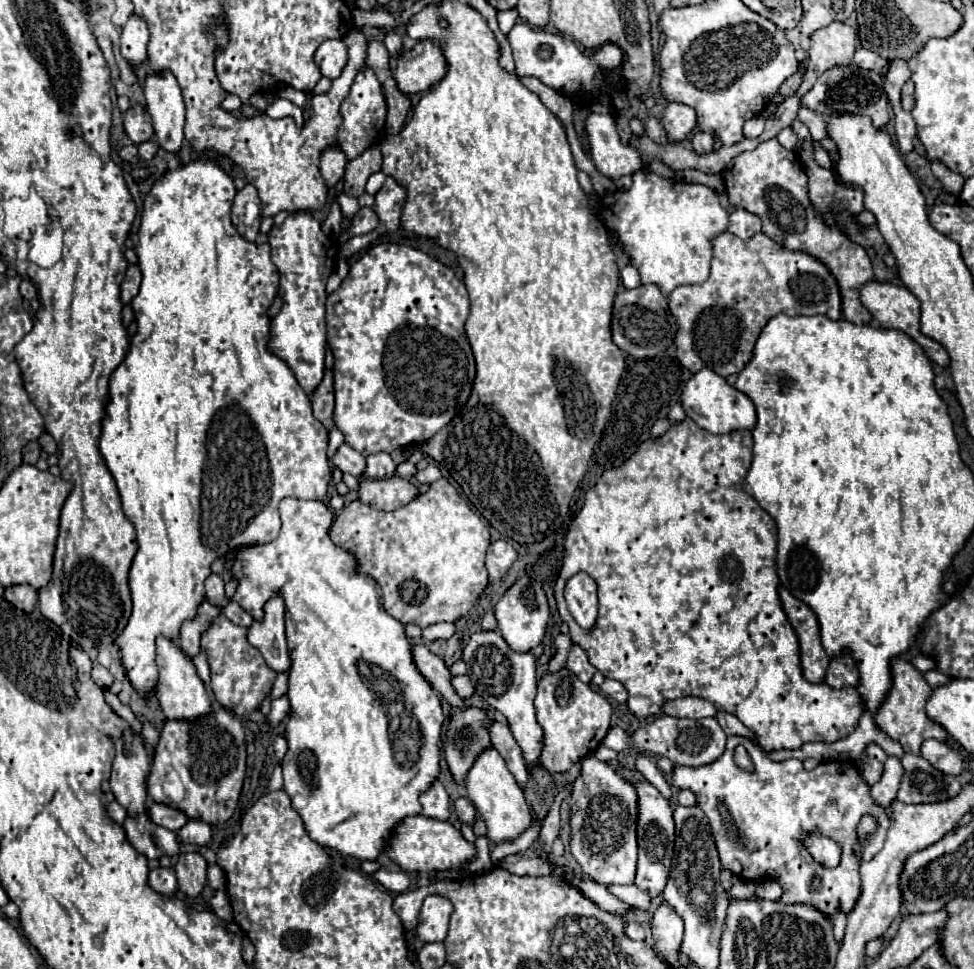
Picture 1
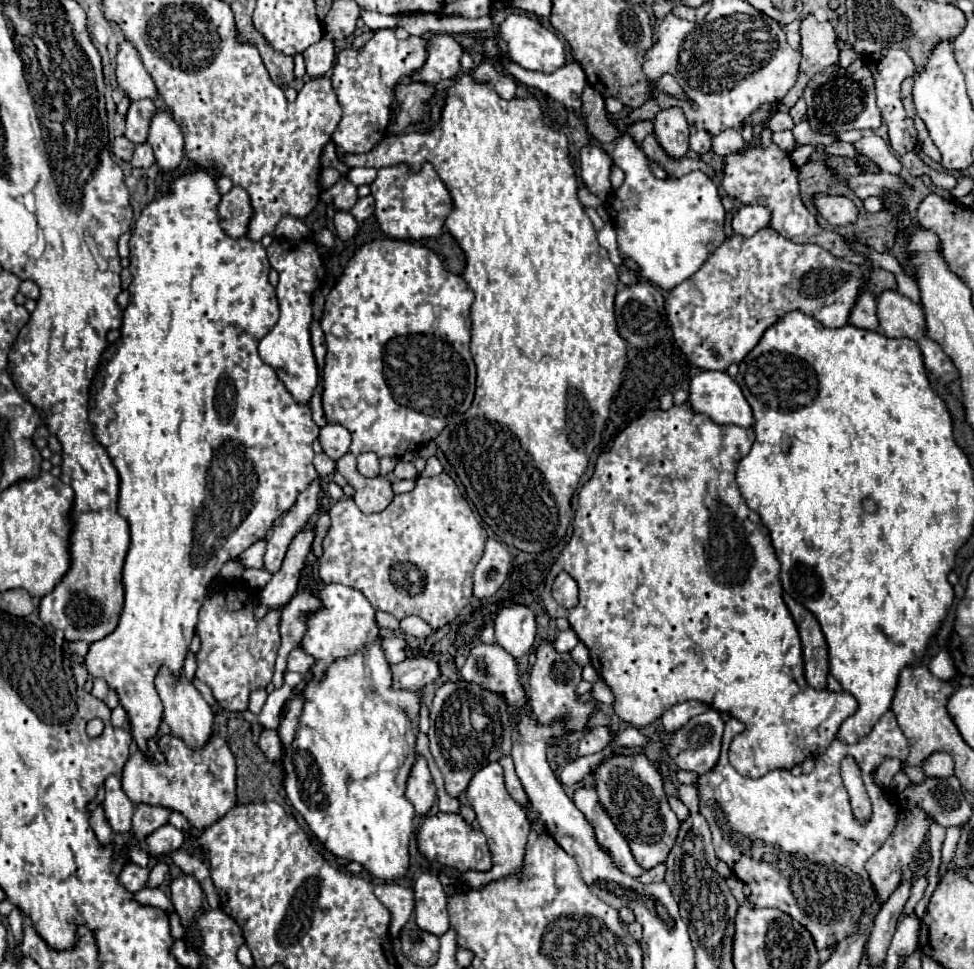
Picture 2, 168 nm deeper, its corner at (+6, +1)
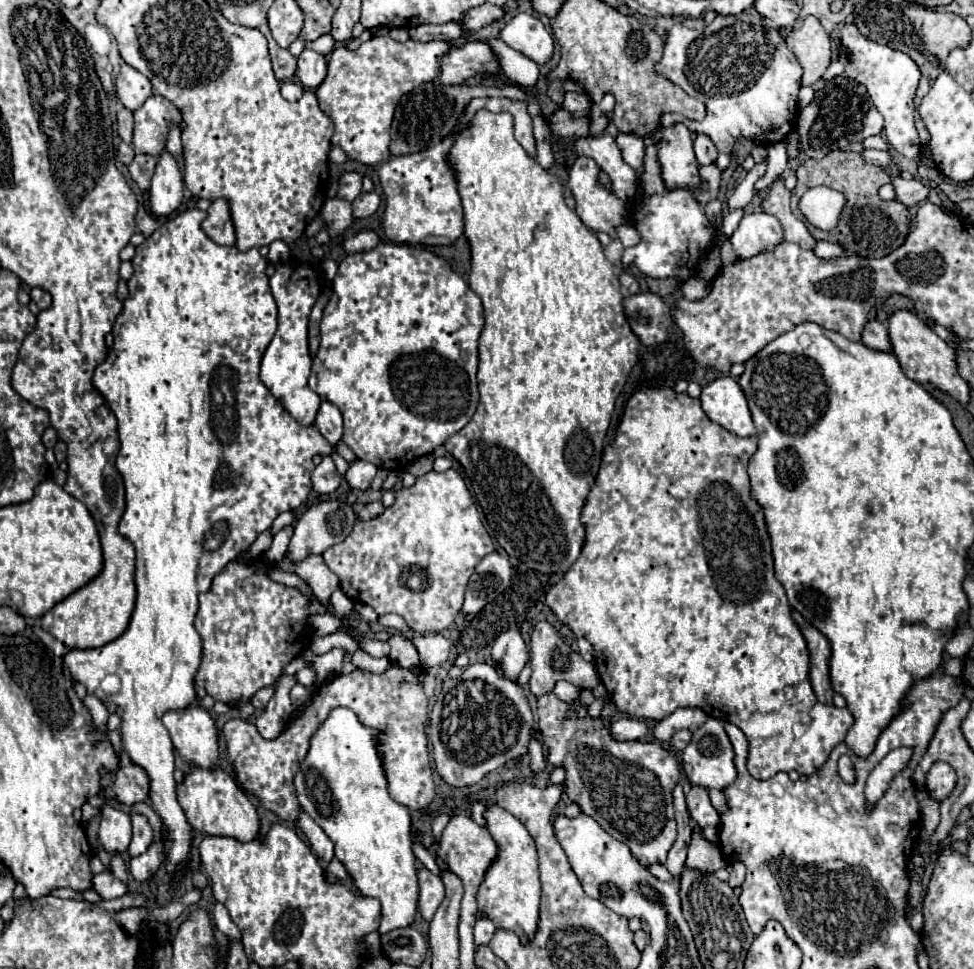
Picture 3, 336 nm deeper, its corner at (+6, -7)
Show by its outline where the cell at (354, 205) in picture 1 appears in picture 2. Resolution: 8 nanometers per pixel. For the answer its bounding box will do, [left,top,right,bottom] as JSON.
[333,211,357,241]

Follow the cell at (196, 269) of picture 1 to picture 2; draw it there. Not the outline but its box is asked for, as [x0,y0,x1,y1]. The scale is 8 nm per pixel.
[85,169,319,751]

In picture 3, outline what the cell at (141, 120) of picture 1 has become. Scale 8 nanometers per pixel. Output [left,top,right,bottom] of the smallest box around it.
[133,95,181,157]

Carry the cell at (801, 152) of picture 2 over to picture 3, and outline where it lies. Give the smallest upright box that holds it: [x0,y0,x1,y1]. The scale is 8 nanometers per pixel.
[797,75,883,159]

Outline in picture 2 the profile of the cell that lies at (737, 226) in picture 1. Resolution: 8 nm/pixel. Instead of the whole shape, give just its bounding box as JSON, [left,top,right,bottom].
[733,205,771,237]

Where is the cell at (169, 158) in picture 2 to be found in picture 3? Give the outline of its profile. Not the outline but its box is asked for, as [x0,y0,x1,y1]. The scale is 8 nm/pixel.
[149,153,183,217]

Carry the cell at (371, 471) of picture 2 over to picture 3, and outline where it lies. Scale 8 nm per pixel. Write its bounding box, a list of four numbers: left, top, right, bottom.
[345,461,377,491]

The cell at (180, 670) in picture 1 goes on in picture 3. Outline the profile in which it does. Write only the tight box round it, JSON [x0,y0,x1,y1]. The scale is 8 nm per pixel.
[163,705,217,769]

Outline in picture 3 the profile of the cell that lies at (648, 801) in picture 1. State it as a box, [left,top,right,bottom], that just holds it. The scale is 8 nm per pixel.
[537,693,681,867]

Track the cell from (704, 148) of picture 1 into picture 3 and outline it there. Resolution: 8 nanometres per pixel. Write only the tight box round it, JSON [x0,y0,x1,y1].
[695,135,719,165]

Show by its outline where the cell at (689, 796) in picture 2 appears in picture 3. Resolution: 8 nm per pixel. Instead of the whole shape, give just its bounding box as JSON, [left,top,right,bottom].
[687,787,719,843]

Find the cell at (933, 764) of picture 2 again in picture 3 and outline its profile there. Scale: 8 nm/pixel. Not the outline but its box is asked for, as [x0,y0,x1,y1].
[927,763,957,801]

